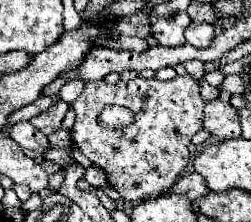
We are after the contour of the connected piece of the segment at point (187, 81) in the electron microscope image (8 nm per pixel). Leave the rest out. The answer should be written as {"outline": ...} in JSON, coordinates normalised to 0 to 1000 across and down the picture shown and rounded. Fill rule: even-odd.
{"outline":[[[757,338],[733,347],[693,347],[677,365],[629,365],[629,356],[574,356],[542,347],[526,365],[470,365],[470,374],[422,374],[414,356],[398,365],[351,365],[327,428],[279,473],[303,500],[303,563],[295,563],[295,608],[287,635],[295,653],[367,725],[367,743],[398,752],[422,770],[430,824],[510,905],[558,905],[558,896],[598,896],[629,887],[653,869],[669,842],[685,842],[717,797],[725,770],[749,743],[749,653],[773,599],[805,581],[805,518],[813,518],[813,455],[797,437],[797,374],[765,356]],[[422,473],[494,473],[542,509],[542,545],[486,581],[486,590],[430,590],[390,563],[390,509]]]}

